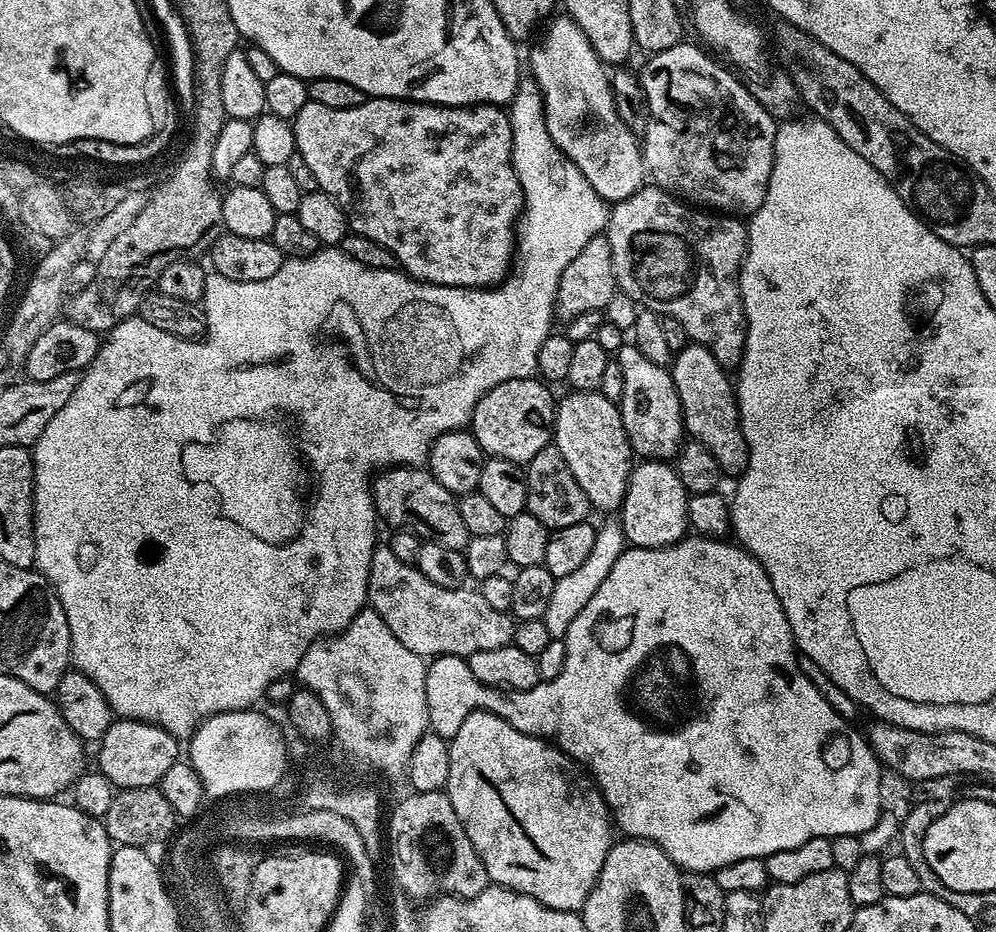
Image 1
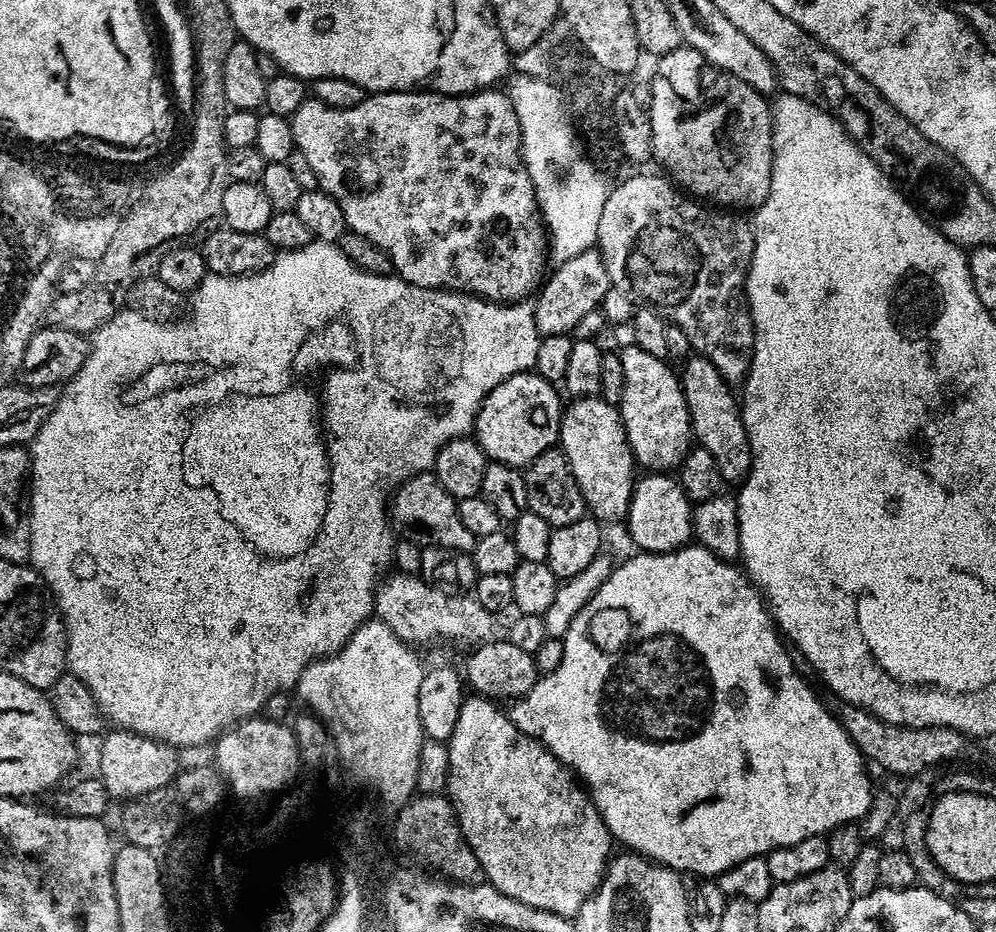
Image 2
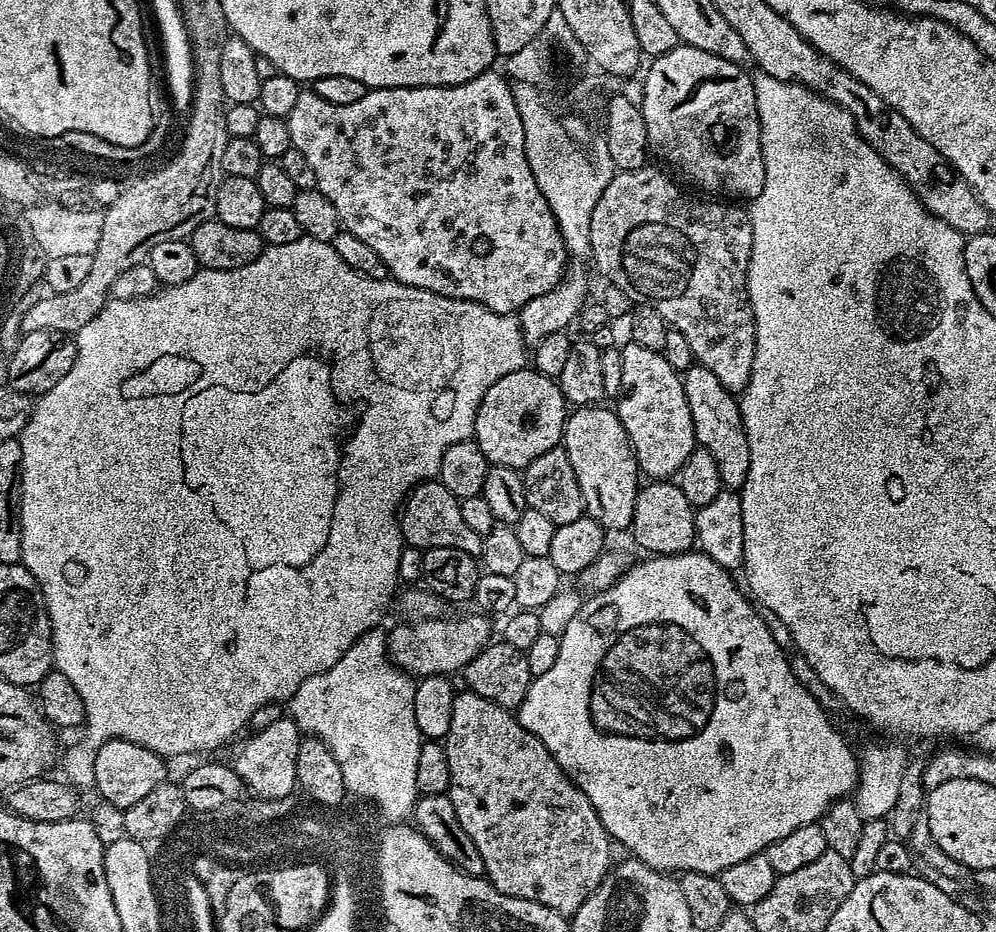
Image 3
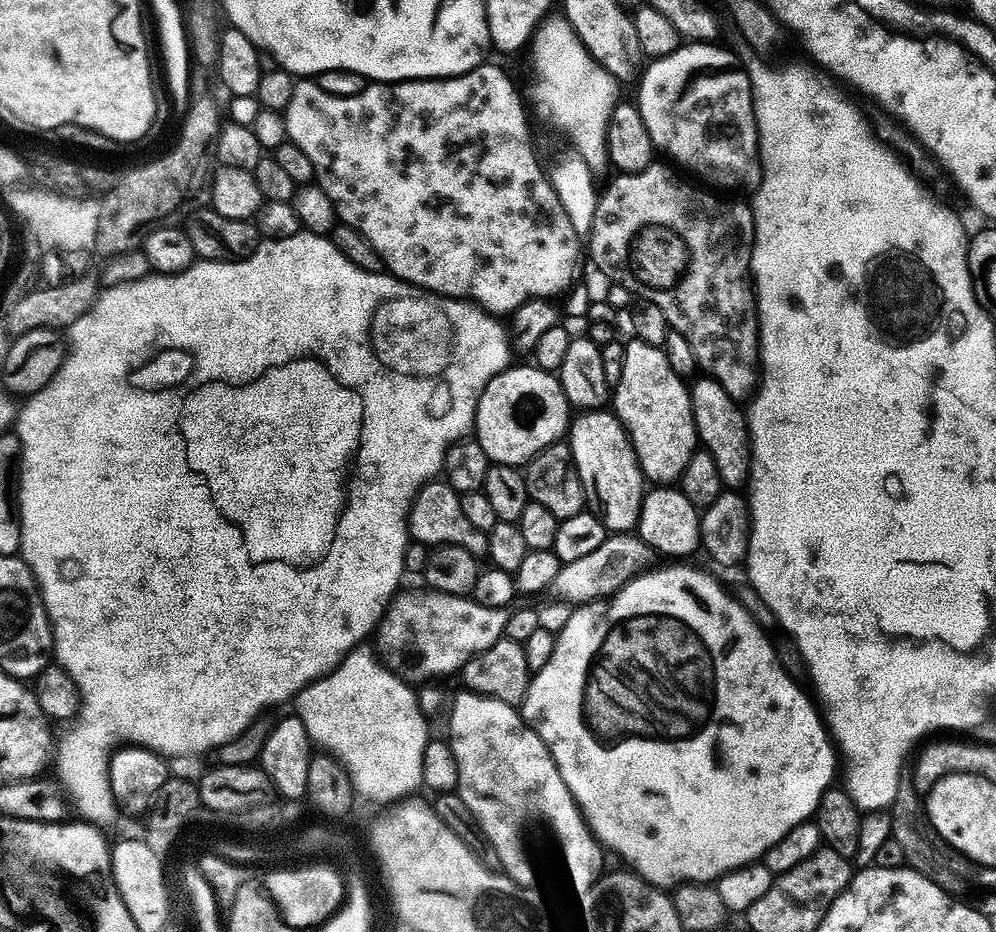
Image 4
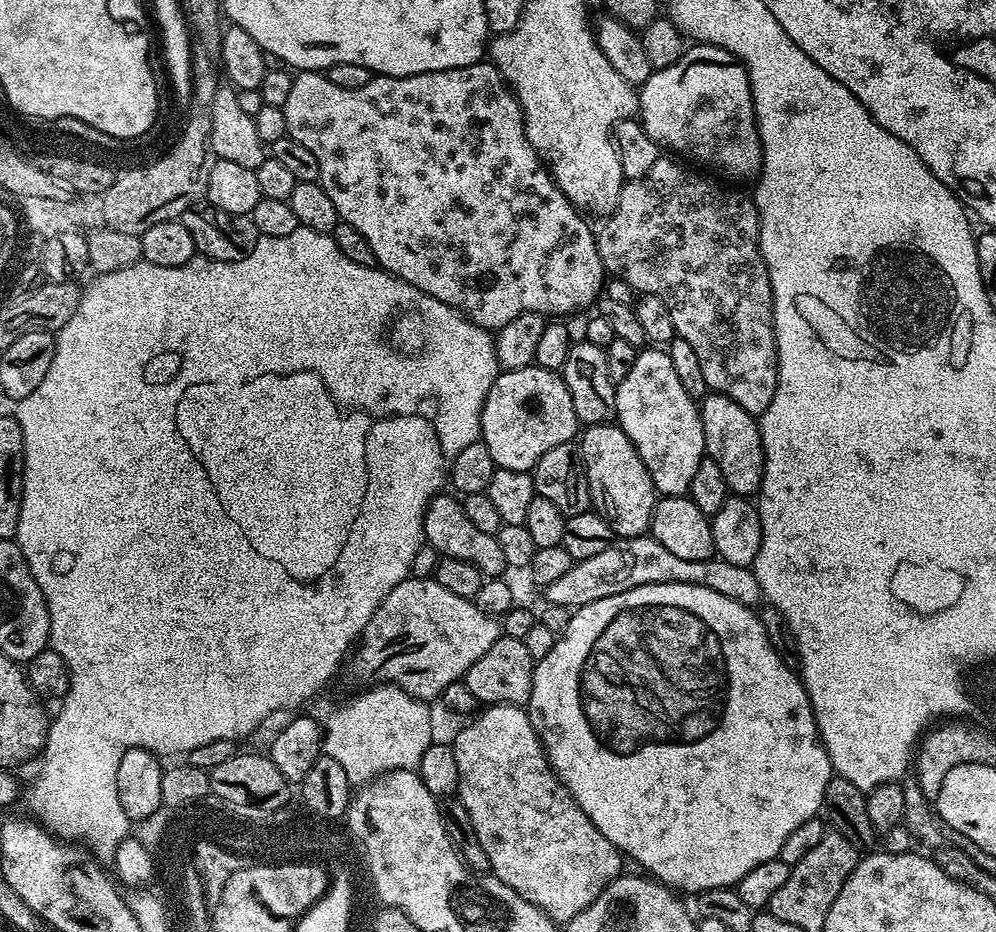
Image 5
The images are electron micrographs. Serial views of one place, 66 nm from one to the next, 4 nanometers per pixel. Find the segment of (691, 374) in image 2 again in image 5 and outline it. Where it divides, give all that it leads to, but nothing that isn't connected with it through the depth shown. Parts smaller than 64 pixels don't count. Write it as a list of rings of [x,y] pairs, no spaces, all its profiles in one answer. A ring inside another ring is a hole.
[[[719,394],[705,396],[698,411],[707,459],[718,462],[722,474],[726,477],[729,493],[745,498],[759,493],[760,479],[764,473],[764,443],[760,440],[757,417],[742,410],[738,402]]]

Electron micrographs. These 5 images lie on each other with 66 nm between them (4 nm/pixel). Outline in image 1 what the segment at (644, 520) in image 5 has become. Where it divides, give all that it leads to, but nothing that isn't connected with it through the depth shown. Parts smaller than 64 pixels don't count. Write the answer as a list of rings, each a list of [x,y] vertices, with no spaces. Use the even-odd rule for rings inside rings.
[[[599,390],[569,391],[569,396],[556,406],[554,446],[562,450],[566,466],[578,478],[578,486],[586,490],[586,498],[598,513],[616,514],[624,507],[628,479],[634,467],[632,443],[624,429],[617,401],[608,400]]]

